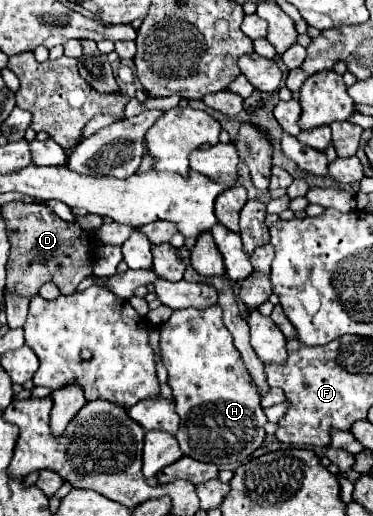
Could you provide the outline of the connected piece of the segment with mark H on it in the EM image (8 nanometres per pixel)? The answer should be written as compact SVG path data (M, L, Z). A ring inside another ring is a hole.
M210 306L204 310L174 310L170 320L160 326L160 352L168 370L168 386L172 388L172 396L176 400L176 414L180 416L180 430L176 432L176 438L186 456L198 462L212 462L216 466L236 466L260 448L266 436L266 414L260 406L260 392L252 382L240 352L232 344L232 336L222 322L220 306Z

